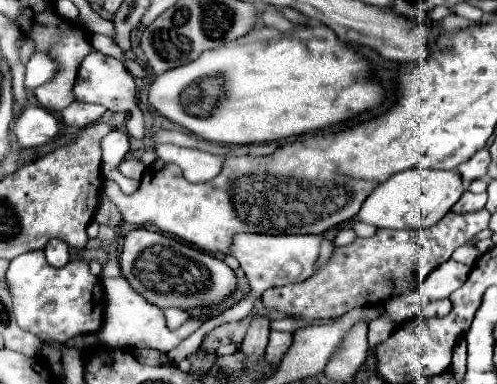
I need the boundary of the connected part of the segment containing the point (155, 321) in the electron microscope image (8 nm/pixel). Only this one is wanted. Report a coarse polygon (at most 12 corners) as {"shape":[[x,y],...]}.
{"shape":[[124,278],[104,280],[98,332],[110,348],[168,354],[206,318],[172,332]]}

